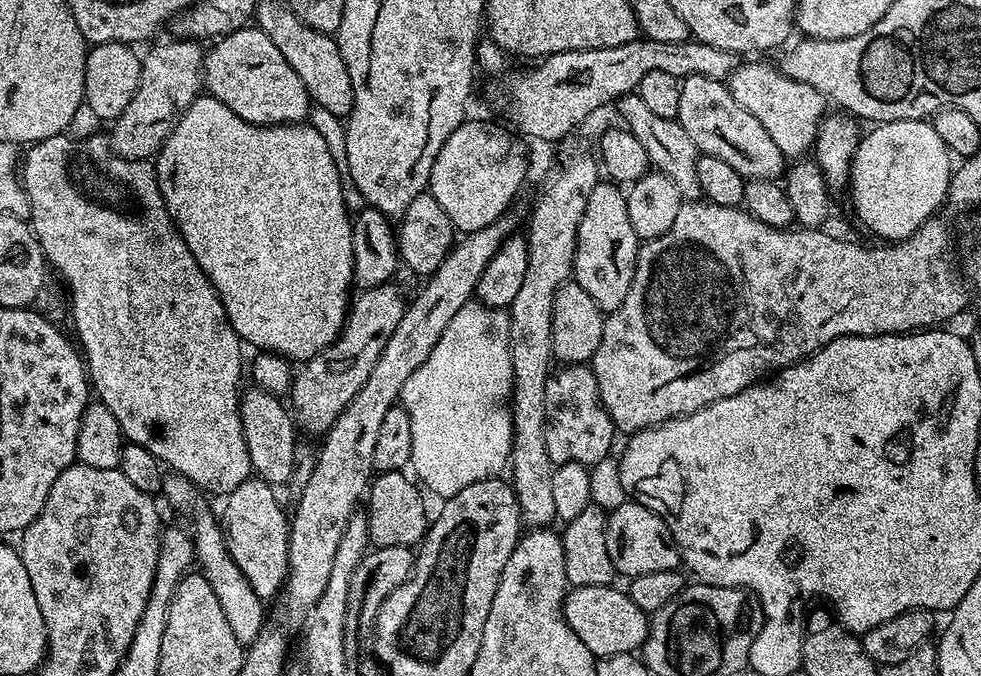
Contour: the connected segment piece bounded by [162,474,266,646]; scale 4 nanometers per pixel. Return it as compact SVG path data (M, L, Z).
M175 474L165 475L162 496L168 499L168 504L176 512L181 512L192 523L190 535L192 537L193 557L200 574L204 576L216 594L226 622L234 636L242 645L250 645L261 632L261 626L266 619L266 608L263 601L254 594L253 587L247 582L245 575L239 570L237 563L230 556L229 548L224 542L224 529L221 521L204 505L205 497L201 489L191 484L184 476Z

